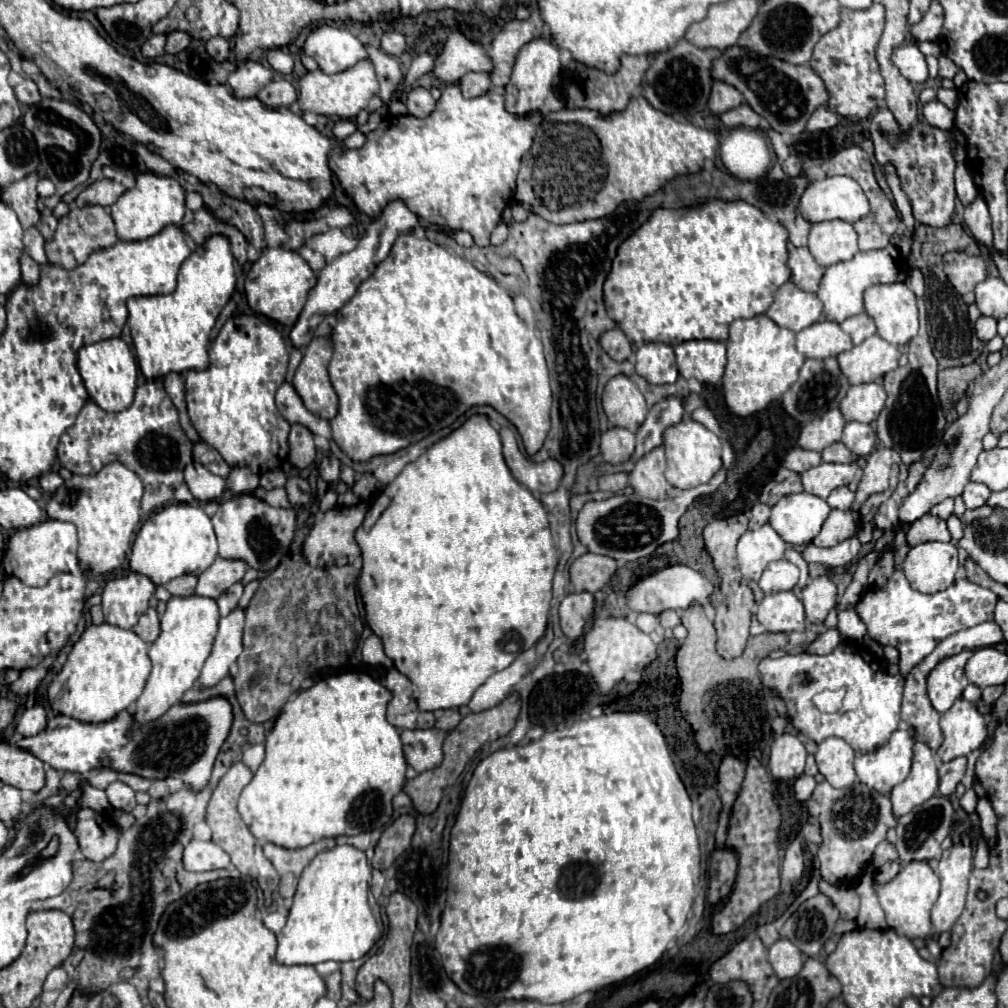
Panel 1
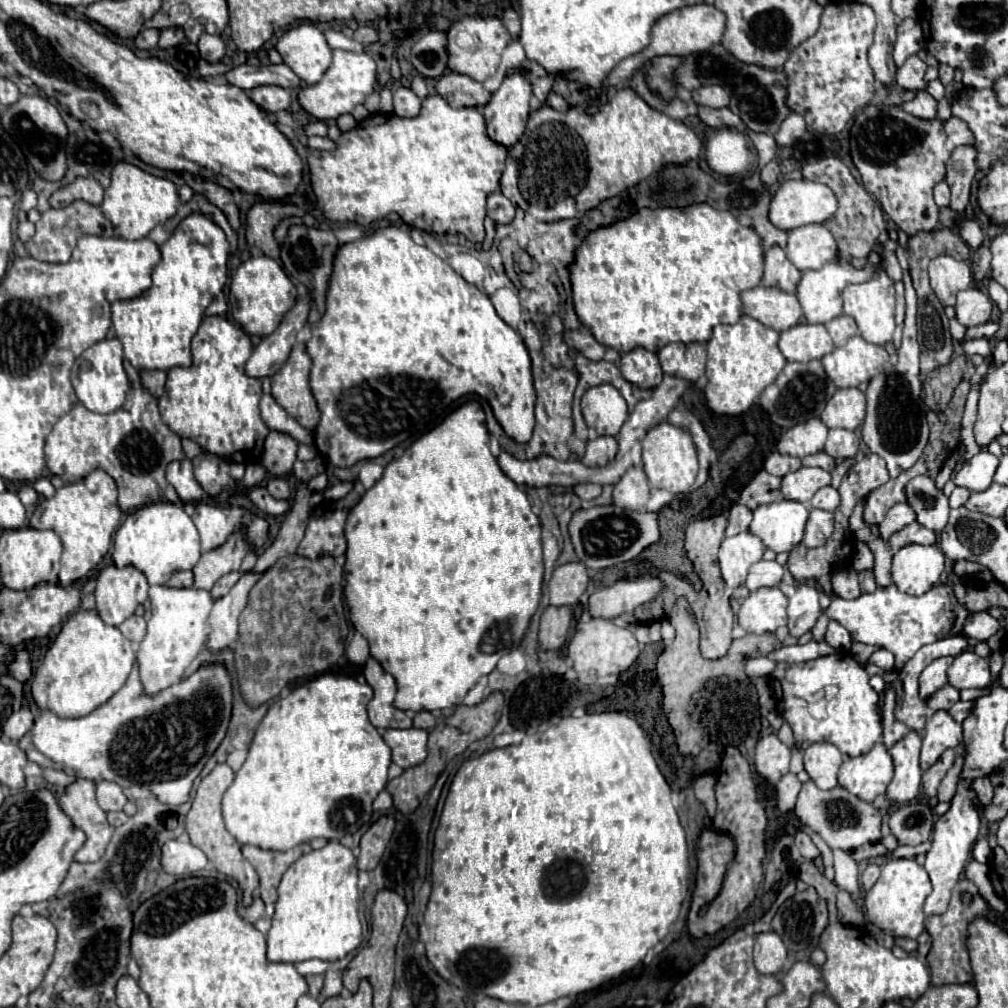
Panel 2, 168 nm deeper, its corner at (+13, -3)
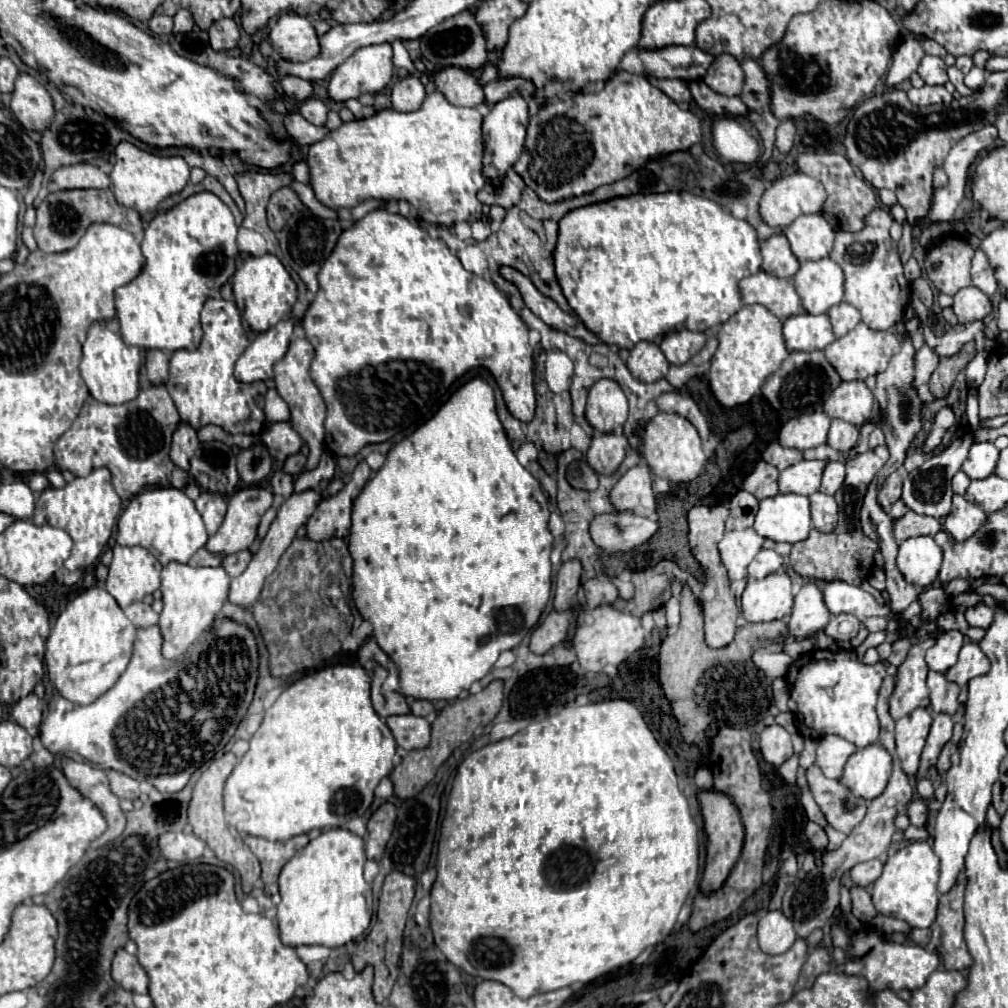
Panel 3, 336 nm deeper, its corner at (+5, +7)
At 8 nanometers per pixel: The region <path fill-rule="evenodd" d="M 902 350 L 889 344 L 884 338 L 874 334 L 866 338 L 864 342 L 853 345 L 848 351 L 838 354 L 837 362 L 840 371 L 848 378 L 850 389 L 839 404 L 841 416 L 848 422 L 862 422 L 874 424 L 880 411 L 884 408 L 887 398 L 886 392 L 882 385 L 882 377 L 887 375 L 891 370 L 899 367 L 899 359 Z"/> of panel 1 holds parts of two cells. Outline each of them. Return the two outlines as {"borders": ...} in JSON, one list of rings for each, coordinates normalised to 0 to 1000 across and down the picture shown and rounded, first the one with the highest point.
{"borders":[[[[870,330],[831,351],[830,359],[841,379],[852,382],[875,377],[881,369],[892,364],[894,350],[892,344],[882,341]]],[[[875,379],[843,382],[832,401],[834,413],[841,419],[867,421],[880,395]]]]}

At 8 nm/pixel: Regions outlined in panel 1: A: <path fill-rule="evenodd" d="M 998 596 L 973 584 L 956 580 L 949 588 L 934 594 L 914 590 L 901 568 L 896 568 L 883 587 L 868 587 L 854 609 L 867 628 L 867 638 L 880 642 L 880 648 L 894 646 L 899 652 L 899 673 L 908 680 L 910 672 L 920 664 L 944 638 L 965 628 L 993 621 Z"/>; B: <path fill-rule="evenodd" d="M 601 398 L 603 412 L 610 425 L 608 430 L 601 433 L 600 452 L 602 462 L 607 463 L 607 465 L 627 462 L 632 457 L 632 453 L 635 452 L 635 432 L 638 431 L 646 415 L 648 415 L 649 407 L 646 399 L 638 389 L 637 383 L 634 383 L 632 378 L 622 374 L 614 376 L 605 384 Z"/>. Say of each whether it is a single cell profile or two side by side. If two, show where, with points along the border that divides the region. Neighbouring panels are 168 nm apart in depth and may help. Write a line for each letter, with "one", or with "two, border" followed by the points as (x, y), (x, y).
A: one
B: two, border (610, 426), (625, 427), (634, 433)

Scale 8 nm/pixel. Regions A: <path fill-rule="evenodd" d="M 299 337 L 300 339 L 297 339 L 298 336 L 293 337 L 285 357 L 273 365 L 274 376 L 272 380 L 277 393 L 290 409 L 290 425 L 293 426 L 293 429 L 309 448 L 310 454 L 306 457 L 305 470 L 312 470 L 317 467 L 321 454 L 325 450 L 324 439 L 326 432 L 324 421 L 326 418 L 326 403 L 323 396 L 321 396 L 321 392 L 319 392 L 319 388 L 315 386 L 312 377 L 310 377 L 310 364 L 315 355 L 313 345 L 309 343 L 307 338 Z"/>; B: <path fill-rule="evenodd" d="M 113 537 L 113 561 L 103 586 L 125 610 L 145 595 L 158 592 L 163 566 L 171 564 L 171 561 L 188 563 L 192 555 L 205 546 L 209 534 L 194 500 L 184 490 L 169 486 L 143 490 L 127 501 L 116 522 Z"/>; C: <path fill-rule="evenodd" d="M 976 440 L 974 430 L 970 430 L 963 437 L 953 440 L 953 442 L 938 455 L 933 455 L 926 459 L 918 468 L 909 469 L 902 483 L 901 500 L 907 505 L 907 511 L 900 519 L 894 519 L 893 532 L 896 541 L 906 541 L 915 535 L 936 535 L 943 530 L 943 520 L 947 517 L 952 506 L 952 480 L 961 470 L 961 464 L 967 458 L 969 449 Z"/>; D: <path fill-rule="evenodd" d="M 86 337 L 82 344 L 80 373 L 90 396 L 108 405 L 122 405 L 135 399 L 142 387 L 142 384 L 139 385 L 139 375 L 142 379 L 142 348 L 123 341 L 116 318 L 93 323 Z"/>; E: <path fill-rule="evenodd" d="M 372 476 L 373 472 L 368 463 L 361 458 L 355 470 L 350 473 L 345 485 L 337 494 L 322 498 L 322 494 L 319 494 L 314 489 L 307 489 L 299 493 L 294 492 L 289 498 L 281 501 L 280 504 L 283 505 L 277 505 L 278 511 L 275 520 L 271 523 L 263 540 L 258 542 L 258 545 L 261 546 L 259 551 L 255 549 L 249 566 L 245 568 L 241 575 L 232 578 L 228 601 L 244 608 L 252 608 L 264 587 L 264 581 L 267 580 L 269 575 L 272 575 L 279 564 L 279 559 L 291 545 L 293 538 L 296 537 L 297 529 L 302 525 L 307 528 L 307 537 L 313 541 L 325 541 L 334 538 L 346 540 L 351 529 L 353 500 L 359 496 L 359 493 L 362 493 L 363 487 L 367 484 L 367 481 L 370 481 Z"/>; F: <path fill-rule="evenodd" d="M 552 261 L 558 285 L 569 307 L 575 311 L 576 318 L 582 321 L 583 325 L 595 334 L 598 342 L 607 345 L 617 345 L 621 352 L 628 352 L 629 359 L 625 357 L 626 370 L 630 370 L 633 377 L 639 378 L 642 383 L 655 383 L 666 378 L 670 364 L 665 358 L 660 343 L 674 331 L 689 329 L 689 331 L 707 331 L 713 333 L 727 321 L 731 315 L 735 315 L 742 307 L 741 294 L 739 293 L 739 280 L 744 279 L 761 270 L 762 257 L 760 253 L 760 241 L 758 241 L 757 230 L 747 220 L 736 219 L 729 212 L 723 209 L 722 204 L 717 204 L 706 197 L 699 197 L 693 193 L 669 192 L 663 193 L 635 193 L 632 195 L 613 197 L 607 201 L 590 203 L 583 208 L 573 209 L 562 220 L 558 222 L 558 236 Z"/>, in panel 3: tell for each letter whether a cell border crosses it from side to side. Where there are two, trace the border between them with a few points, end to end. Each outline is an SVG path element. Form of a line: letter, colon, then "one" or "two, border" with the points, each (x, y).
A: one
B: two, border (115, 543), (143, 546), (164, 565)
C: two, border (910, 510), (918, 514), (934, 516), (941, 522)
D: one
E: two, border (322, 498), (312, 512), (304, 525)
F: two, border (659, 345), (649, 340), (641, 340), (628, 352)

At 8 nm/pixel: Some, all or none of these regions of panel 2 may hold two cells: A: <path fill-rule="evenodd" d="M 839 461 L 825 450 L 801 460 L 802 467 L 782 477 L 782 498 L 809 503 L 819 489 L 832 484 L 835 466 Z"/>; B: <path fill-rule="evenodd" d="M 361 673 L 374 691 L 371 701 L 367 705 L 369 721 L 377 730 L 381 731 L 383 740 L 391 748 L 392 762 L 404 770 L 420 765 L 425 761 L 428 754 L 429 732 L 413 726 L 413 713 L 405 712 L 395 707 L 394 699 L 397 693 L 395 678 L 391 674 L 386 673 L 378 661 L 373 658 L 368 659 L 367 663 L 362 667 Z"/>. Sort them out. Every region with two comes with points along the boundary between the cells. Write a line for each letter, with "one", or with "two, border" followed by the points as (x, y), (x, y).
A: two, border (802, 466), (819, 466), (832, 473)
B: two, border (412, 726), (408, 728), (392, 727), (381, 731)

